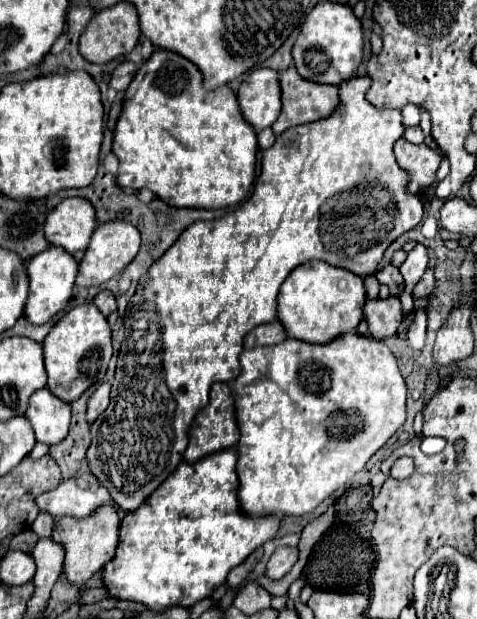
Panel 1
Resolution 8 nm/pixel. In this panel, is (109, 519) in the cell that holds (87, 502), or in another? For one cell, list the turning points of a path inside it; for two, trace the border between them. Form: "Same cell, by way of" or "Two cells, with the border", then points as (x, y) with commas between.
Two cells, with the border (56, 521), (66, 517), (73, 517), (77, 520), (90, 518), (99, 508), (106, 505), (112, 506), (116, 511), (120, 512)

